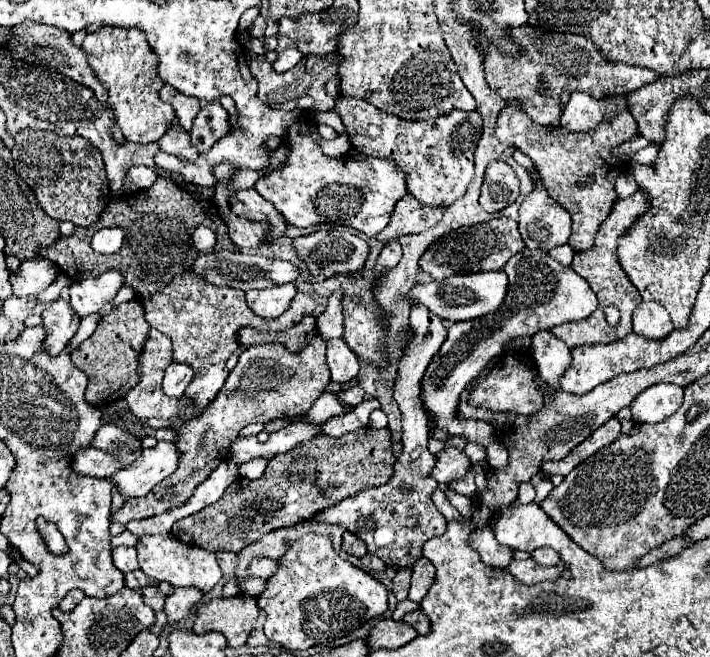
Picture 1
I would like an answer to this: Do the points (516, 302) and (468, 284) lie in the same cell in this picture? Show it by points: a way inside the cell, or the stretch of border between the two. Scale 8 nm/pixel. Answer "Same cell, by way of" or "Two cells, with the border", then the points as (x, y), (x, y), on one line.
Two cells, with the border (449, 324), (457, 321), (478, 319), (498, 311), (505, 302), (509, 286), (508, 275), (503, 270)

